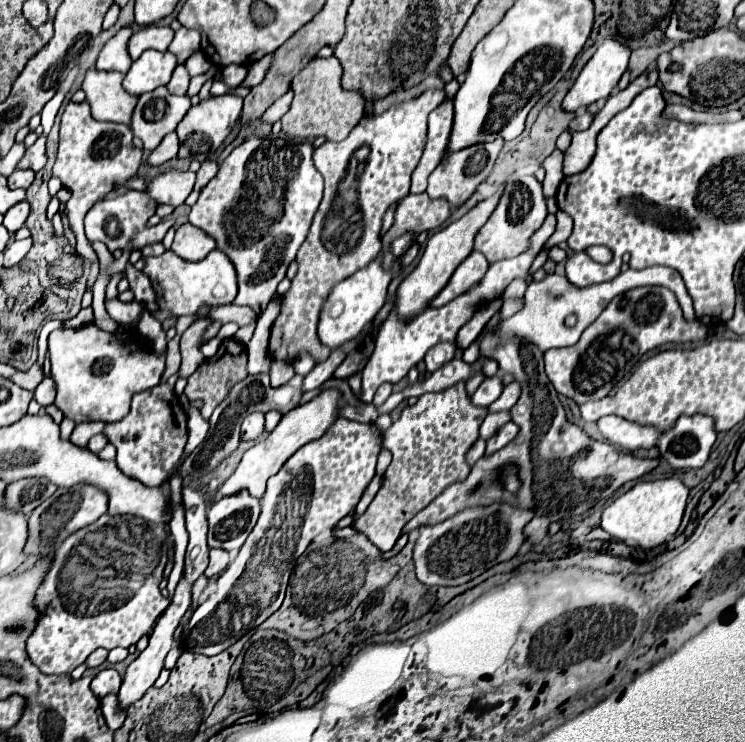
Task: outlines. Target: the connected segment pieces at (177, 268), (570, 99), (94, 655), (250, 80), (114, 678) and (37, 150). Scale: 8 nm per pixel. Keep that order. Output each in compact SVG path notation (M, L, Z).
M213 250L207 254L205 260L201 262L187 262L179 260L173 252L165 252L161 256L151 256L145 258L145 274L153 282L153 290L157 294L157 302L161 308L171 310L173 316L183 316L183 314L197 314L201 306L217 308L231 304L237 296L237 274L231 264L231 260L221 252Z
M617 36L607 38L593 58L585 64L573 88L563 98L563 112L577 112L581 106L589 106L601 98L609 98L615 84L627 70L629 48Z
M98 648L88 656L87 660L85 661L85 665L88 668L96 668L106 661L107 655L107 650L104 648Z
M269 54L269 56L263 56L261 60L257 60L253 66L249 66L249 74L241 86L245 86L245 88L257 86L263 80L263 76L267 74L267 68L271 68L271 60L273 60L273 56Z
M101 670L93 684L91 684L91 690L95 690L95 694L99 698L103 698L105 694L111 694L111 692L119 692L119 686L121 686L121 676L117 674L117 670Z
M45 134L37 138L37 142L33 146L29 146L25 150L25 156L21 158L21 162L17 164L17 170L33 170L33 172L39 172L45 162L47 162L47 154L45 154Z

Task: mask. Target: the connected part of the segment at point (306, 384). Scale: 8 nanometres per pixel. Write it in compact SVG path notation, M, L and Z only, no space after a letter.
M341 348L333 350L327 360L319 362L319 364L305 376L305 380L303 380L303 392L309 392L309 390L315 390L315 388L323 386L323 384L331 378L331 374L335 372L335 368L337 368L343 360L345 360L345 352L343 352Z

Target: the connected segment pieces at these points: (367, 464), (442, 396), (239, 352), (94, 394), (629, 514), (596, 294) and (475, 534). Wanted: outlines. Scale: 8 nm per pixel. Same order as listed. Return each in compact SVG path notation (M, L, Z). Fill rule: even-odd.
M337 418L319 440L299 448L283 468L269 478L261 516L253 532L241 546L237 558L217 578L217 590L199 604L183 630L181 646L187 652L223 652L245 632L263 624L279 610L295 560L319 532L335 528L343 516L355 510L363 490L375 476L379 452L381 430L375 424ZM225 602L233 606L225 606ZM237 602L243 604L237 606Z
M455 384L445 392L431 392L417 398L413 406L405 406L401 418L383 432L383 448L393 454L393 460L383 474L383 484L369 508L353 520L351 528L367 536L381 552L389 552L401 536L405 524L421 512L449 484L465 480L469 464L465 454L479 438L479 426L487 416L487 408L471 404L463 384Z
M237 344L235 352L223 348L223 354L217 354L205 360L195 374L189 378L185 386L185 396L193 400L201 400L201 416L209 418L219 404L231 390L233 384L247 378L247 354L241 344Z
M95 324L77 330L53 330L49 334L51 372L57 384L55 406L73 422L117 422L129 412L131 396L161 382L165 370L165 352L157 354L151 346L131 344L113 334L101 332Z
M677 478L637 482L631 490L613 500L601 514L599 526L611 536L637 548L655 548L673 538L685 512L689 488Z
M649 266L643 270L625 270L615 276L611 282L603 282L603 284L593 284L587 288L575 288L567 282L565 276L556 273L548 275L541 282L531 282L527 286L525 292L525 306L521 312L517 312L515 316L503 320L501 324L501 336L509 338L509 336L517 336L517 338L525 338L531 340L533 344L539 346L541 352L547 352L551 348L565 348L565 346L573 346L577 344L579 336L583 334L583 330L595 322L595 318L607 308L607 304L637 286L665 286L670 289L676 296L683 316L687 321L696 319L693 308L693 300L685 290L685 284L679 276L679 272L667 268L667 266Z
M495 502L489 506L475 506L435 524L421 526L415 542L415 574L427 586L461 586L499 562L513 558L525 542L523 528L533 518L531 510Z

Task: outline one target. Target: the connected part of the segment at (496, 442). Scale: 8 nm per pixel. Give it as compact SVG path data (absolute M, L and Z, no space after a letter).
M513 422L505 424L491 440L487 440L487 454L493 454L493 452L497 452L499 448L507 446L507 444L517 436L517 432L519 432L519 428L517 428Z

